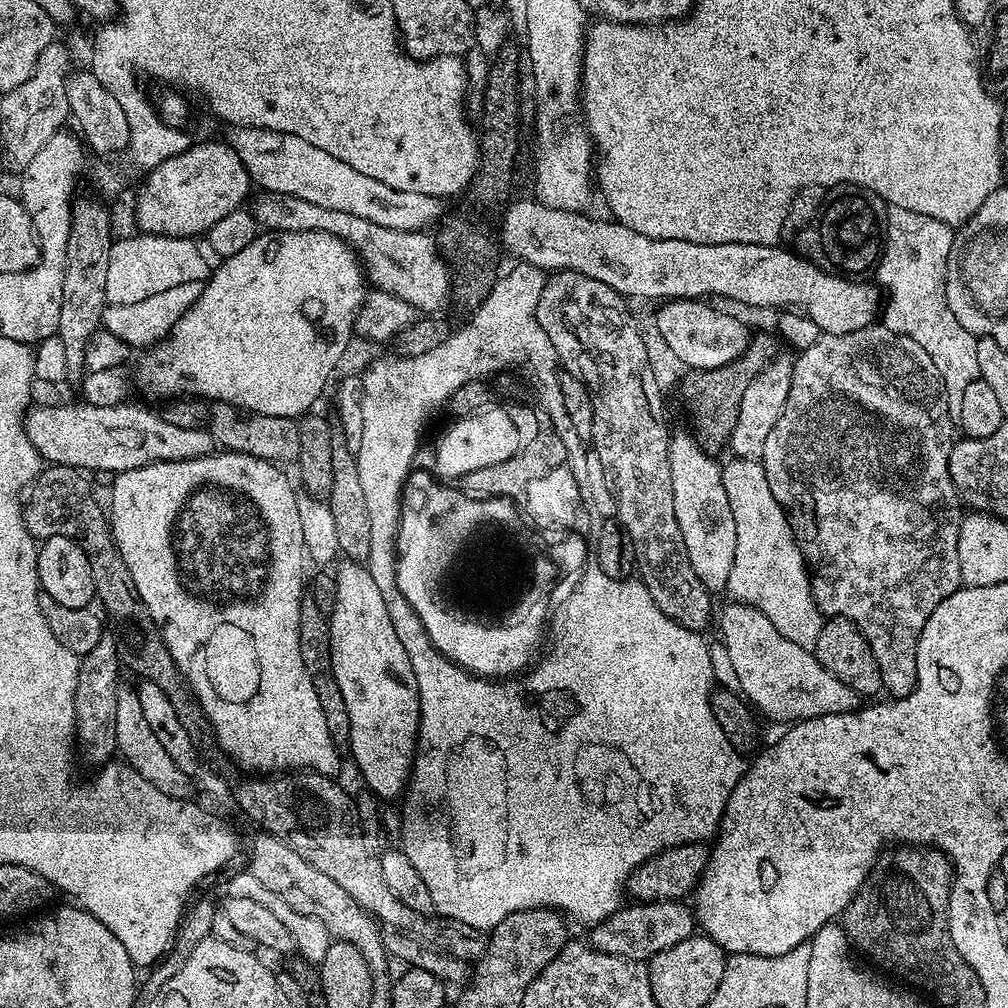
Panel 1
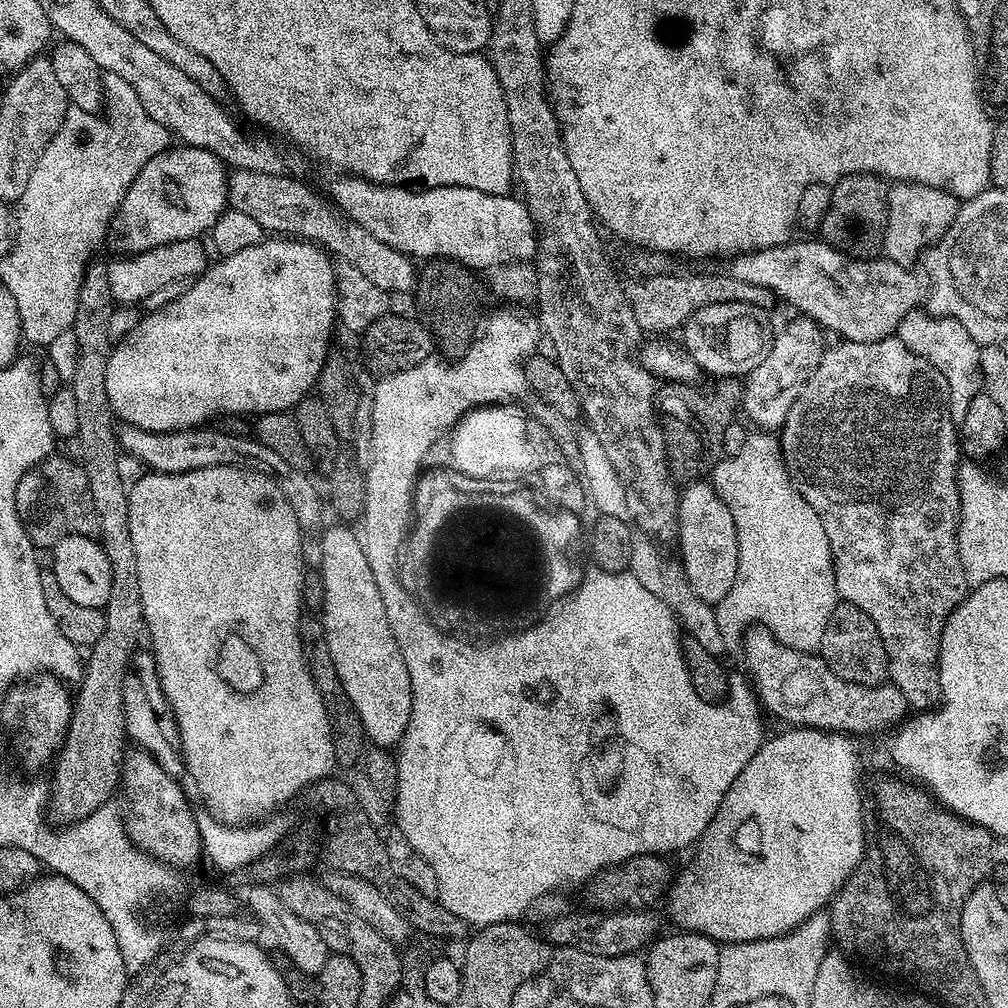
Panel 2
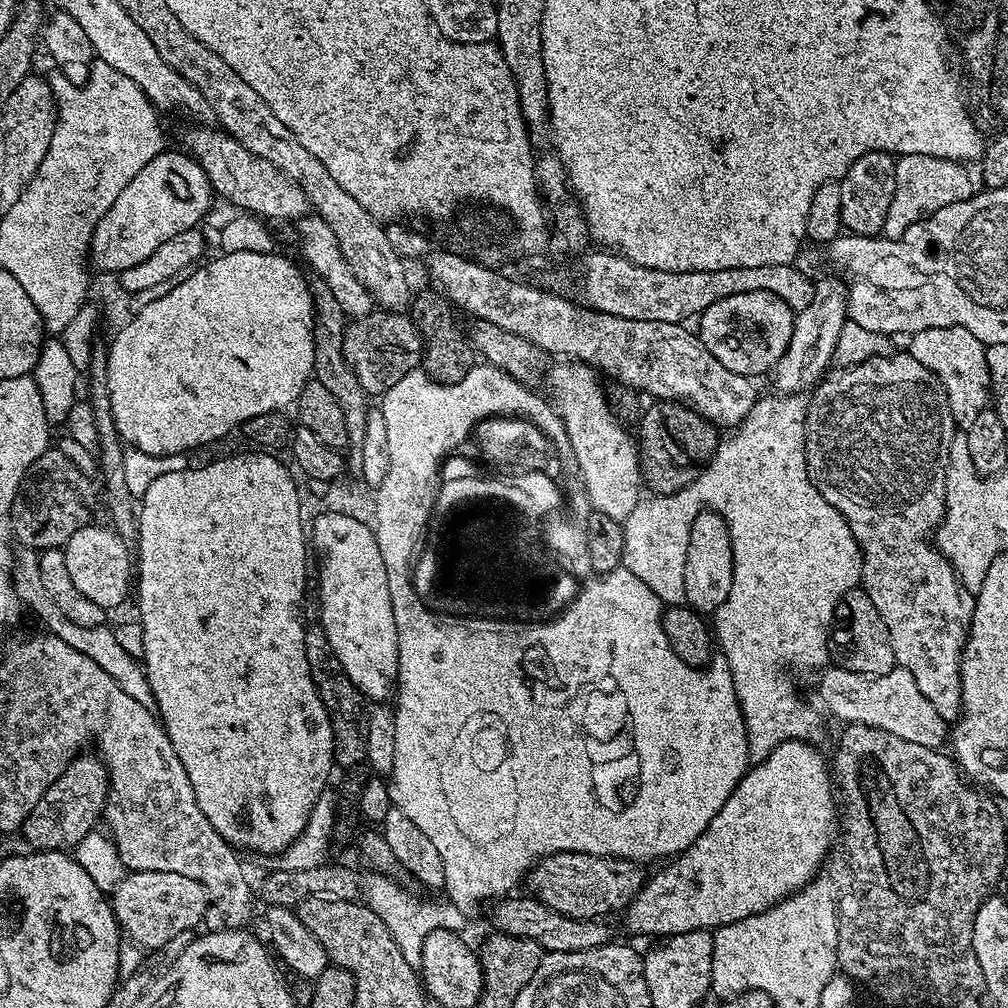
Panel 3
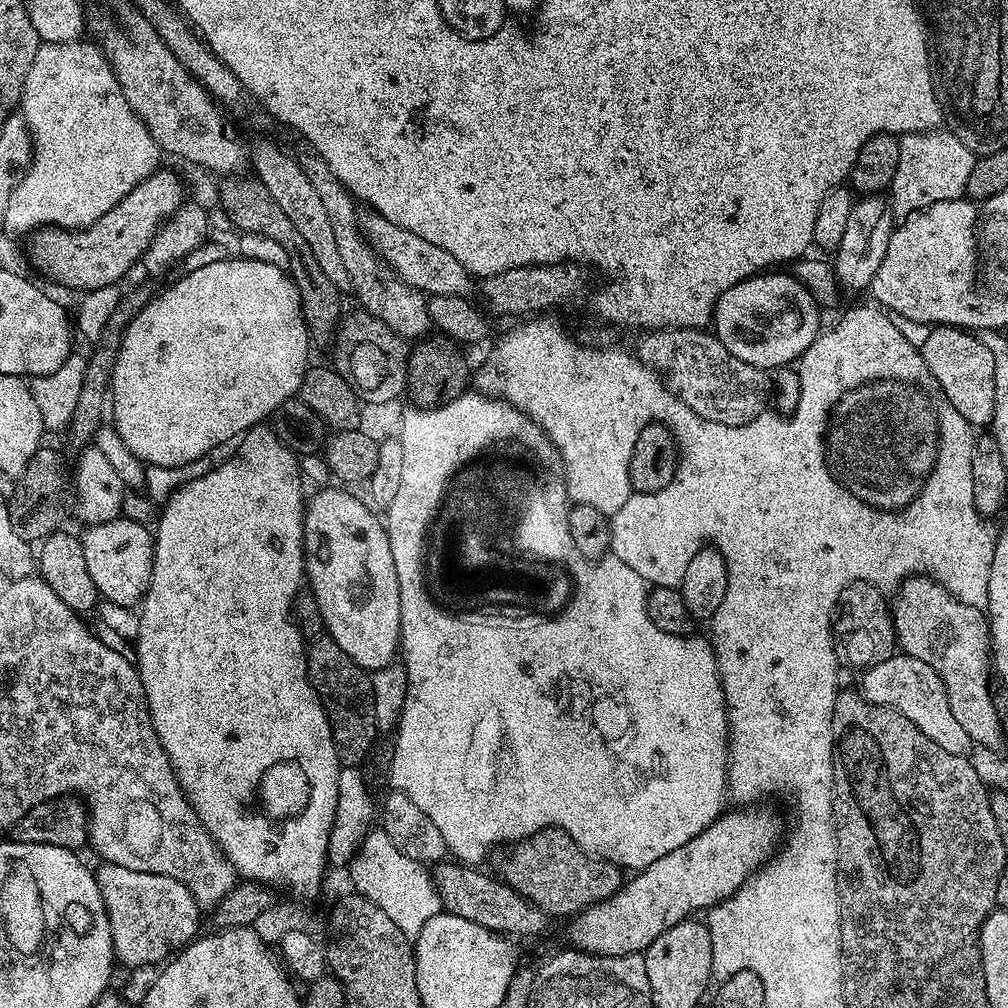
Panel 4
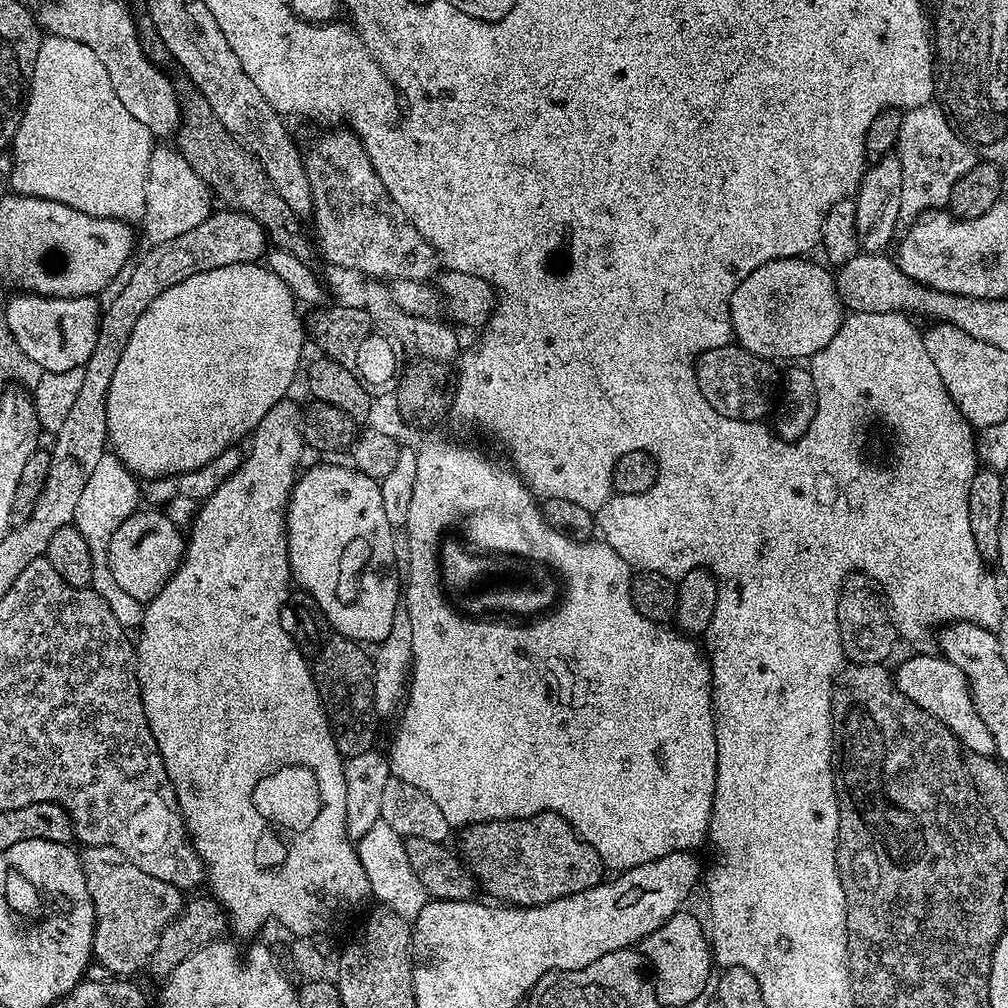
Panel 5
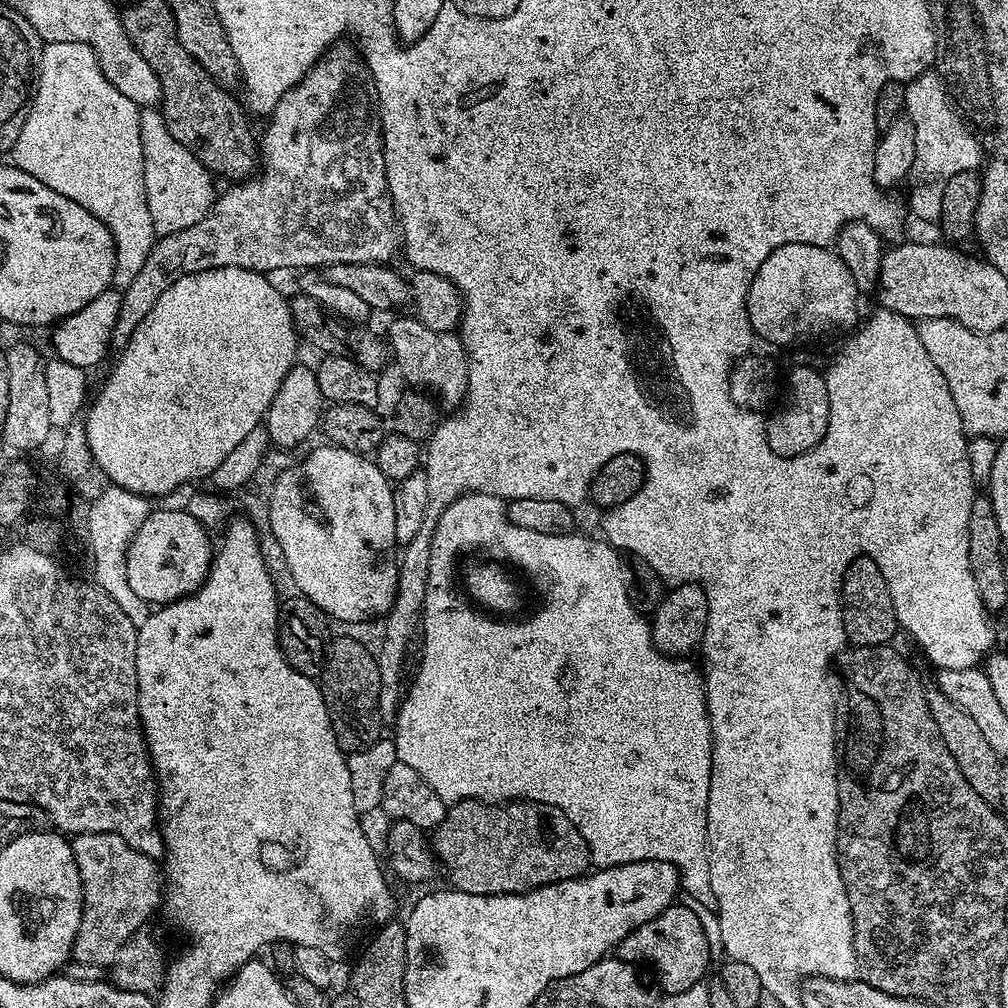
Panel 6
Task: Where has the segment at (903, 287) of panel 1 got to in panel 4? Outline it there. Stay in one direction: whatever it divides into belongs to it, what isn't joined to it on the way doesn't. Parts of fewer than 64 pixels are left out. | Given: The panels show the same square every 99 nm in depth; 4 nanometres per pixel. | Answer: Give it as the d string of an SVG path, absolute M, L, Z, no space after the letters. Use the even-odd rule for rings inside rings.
M917 130L899 137L898 170L890 189L893 217L903 218L922 212L939 200L958 200L966 193L970 170L977 157L950 130ZM936 326L929 332L932 333L922 343L922 364L927 375L929 372L944 391L947 407L965 424L991 425L995 414L995 366L991 351L963 328Z

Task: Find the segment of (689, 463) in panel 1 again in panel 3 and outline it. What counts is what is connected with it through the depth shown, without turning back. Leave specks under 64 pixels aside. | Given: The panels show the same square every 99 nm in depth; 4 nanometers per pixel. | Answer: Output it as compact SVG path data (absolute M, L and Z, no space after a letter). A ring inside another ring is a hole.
M703 511L690 526L690 546L685 562L685 601L687 607L700 614L715 614L730 594L734 574L732 539L726 522L717 512Z

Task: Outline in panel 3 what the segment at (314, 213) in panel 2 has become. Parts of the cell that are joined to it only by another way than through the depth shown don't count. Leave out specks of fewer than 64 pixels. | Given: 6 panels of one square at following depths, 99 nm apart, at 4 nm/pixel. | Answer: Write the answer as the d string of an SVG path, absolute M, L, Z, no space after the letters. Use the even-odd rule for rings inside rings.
M192 128L184 136L183 147L206 170L206 178L212 183L213 193L224 200L229 200L236 210L243 210L265 221L289 220L295 222L309 215L310 205L306 194L278 166L258 158L242 146L240 140L228 135L223 130L212 128Z

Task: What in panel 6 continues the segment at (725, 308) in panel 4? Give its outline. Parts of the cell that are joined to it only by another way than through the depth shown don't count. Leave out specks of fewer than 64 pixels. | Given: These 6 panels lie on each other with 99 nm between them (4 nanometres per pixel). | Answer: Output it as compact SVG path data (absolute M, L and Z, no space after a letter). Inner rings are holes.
M794 242L778 246L758 266L758 274L754 274L748 291L748 321L759 339L761 336L772 344L816 340L839 328L851 329L857 323L856 295L852 271L831 247Z

